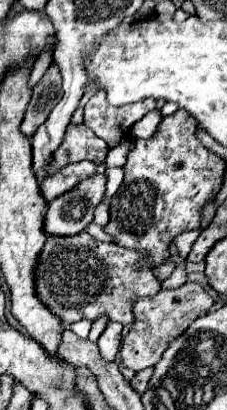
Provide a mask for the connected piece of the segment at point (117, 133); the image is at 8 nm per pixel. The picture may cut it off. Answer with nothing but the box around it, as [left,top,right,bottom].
[85,89,155,147]

